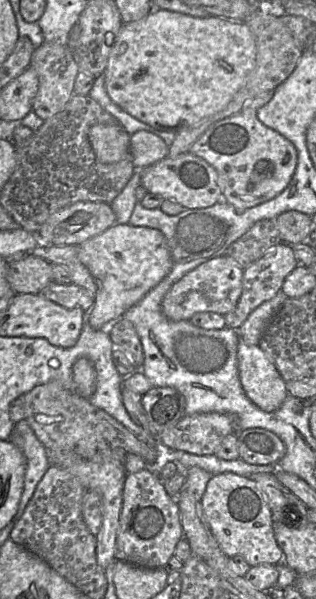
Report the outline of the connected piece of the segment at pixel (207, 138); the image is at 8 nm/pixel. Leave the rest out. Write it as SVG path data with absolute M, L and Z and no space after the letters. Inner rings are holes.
M267 91L246 102L239 113L212 125L189 150L215 168L219 176L222 200L239 209L252 208L273 199L289 185L296 171L298 152L294 144L280 133L264 126L257 117L258 110L266 105L273 95L274 91Z

